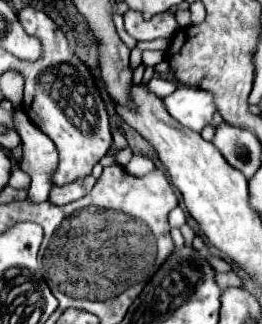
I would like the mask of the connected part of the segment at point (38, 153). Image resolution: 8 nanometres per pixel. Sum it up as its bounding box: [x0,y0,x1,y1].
[16,111,58,201]

